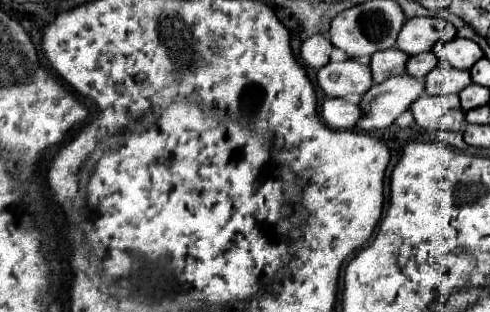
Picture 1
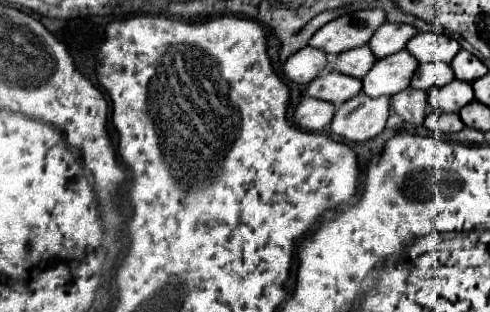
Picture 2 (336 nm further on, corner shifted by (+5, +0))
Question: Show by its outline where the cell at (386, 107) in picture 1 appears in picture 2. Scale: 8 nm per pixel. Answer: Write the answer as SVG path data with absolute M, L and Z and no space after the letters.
M364 92L344 102L330 124L330 130L346 140L352 142L364 142L374 136L378 136L384 126L386 118L390 114L390 98L370 98Z

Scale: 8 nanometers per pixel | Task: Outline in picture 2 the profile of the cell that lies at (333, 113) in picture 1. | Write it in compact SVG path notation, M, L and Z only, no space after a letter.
M306 96L294 110L294 122L302 130L318 132L318 130L324 130L332 122L334 110L336 110L334 104Z

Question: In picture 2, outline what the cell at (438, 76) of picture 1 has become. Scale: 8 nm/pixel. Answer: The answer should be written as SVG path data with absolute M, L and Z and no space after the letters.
M430 62L430 64L420 64L414 78L412 86L418 90L430 90L434 86L446 86L454 80L454 72L450 64L444 62Z

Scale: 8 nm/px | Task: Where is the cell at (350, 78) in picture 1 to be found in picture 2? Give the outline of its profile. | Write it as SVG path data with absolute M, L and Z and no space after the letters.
M322 72L306 88L308 96L332 102L334 106L340 106L342 102L350 100L360 90L362 90L362 80L350 78L340 72Z

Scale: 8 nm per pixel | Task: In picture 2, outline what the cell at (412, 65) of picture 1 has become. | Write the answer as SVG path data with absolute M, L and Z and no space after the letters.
M400 50L392 56L378 60L372 70L362 80L364 94L368 96L394 96L400 90L410 86L410 80L418 68L418 60L408 54L408 50Z

